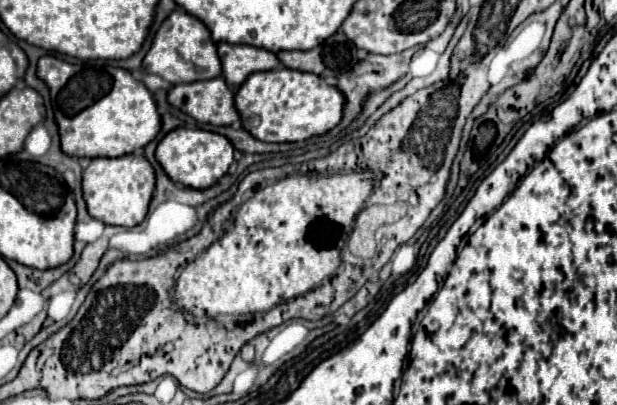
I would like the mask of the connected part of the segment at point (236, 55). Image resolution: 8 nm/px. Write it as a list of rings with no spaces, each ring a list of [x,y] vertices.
[[[220,42],[218,54],[222,60],[226,82],[232,88],[238,88],[254,72],[274,70],[280,66],[280,60],[274,52],[268,52],[256,46],[248,46],[248,44]]]

